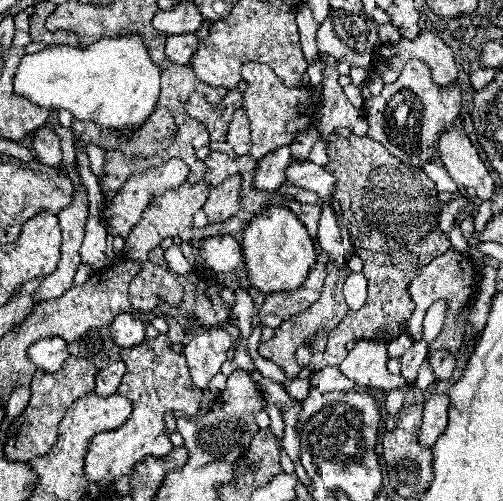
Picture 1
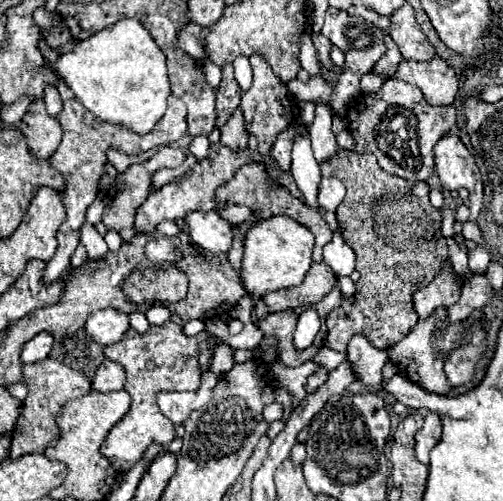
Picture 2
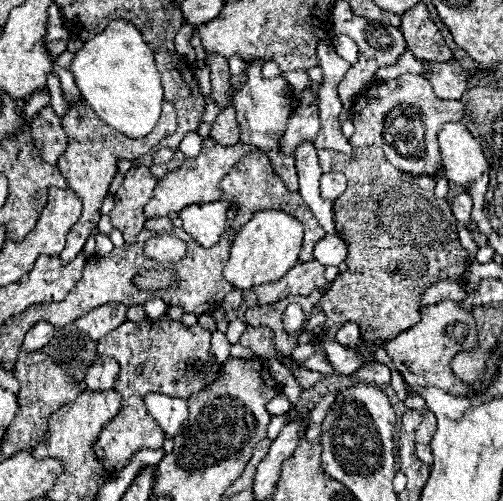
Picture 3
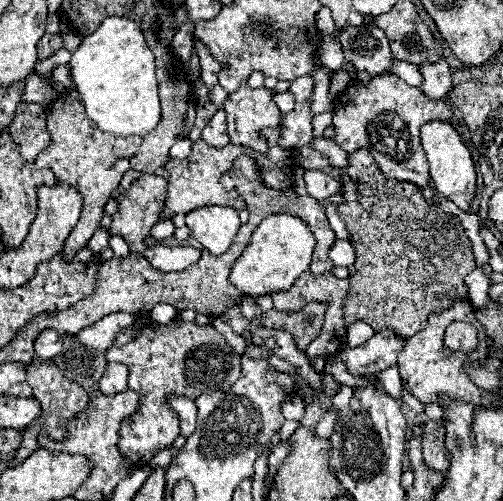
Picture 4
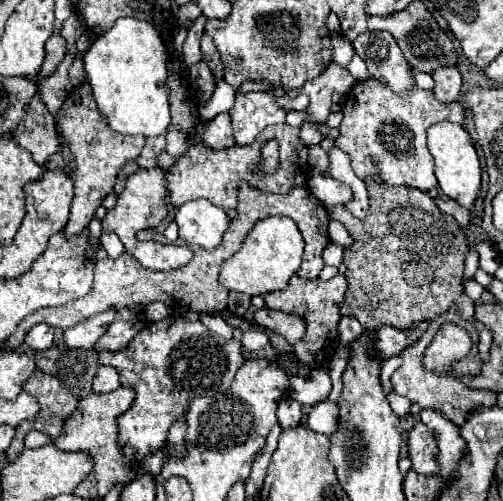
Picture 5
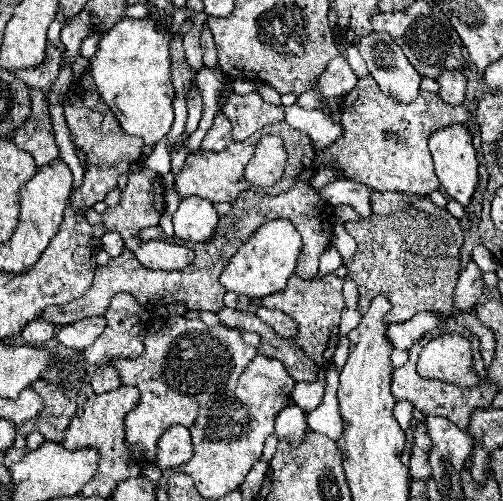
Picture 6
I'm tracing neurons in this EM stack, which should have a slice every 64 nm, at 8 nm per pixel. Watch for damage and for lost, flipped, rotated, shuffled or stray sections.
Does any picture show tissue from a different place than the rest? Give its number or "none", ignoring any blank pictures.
none

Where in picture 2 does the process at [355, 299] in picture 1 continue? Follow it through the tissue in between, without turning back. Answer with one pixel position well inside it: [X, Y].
[349, 291]

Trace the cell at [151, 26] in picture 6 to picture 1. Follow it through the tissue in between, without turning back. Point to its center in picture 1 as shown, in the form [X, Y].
[112, 82]

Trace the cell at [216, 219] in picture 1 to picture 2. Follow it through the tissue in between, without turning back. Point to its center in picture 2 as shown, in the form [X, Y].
[250, 189]

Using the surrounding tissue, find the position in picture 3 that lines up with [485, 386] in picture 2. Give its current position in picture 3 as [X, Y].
[485, 383]

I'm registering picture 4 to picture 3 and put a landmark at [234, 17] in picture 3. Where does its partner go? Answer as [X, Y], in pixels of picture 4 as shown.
[228, 21]

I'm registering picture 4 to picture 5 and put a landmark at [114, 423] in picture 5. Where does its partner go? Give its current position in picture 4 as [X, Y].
[122, 425]

